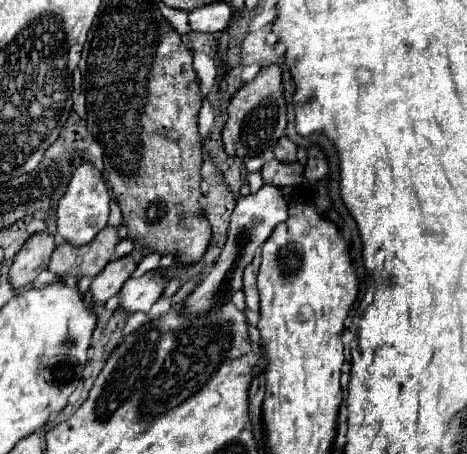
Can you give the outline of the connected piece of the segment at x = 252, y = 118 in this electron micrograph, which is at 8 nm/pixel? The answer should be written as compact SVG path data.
M269 65L257 73L257 77L243 85L231 99L227 107L227 123L223 127L223 145L229 157L263 157L265 161L273 159L275 143L285 135L287 125L287 107L281 89L281 69Z

